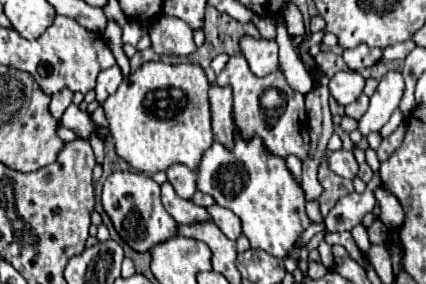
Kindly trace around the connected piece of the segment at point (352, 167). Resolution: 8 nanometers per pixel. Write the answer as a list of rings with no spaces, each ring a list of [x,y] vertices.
[[[338,149],[338,151],[328,153],[328,165],[336,175],[340,175],[344,179],[354,179],[358,175],[358,163],[356,163],[352,151]]]

